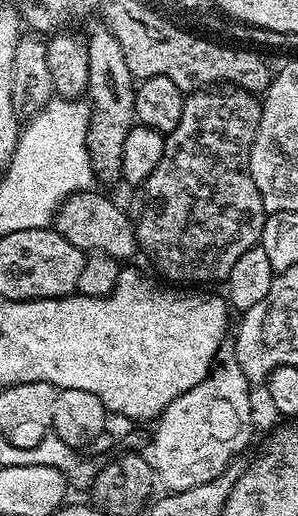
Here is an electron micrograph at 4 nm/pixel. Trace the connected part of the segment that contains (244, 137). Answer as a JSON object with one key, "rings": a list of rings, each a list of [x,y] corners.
{"rings":[[[211,87],[200,89],[196,93],[189,94],[184,103],[184,112],[180,115],[180,123],[176,123],[176,131],[165,134],[166,146],[164,155],[160,155],[160,163],[156,163],[156,171],[144,179],[142,185],[133,190],[134,213],[132,209],[132,220],[134,222],[134,238],[138,240],[138,249],[143,253],[164,276],[167,282],[182,283],[187,281],[190,287],[210,287],[213,281],[225,282],[236,264],[236,259],[244,255],[244,251],[251,249],[253,245],[259,244],[262,239],[262,228],[268,216],[264,203],[260,199],[260,191],[256,191],[256,183],[252,183],[252,171],[250,170],[250,148],[256,139],[256,131],[260,127],[260,115],[262,114],[262,102],[255,94],[247,93],[233,87]]]}

